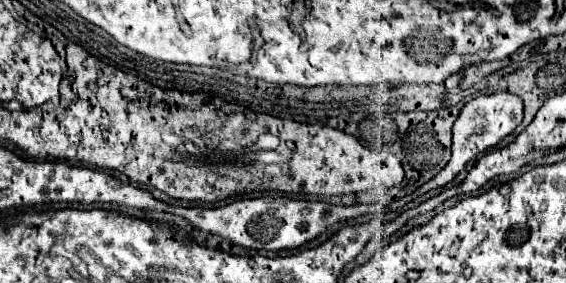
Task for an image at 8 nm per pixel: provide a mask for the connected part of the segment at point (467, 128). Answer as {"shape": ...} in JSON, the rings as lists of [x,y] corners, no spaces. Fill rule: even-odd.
{"shape":[[[513,93],[481,95],[481,97],[465,103],[457,121],[453,123],[453,129],[451,129],[451,133],[453,133],[453,155],[451,155],[449,163],[431,181],[427,181],[423,187],[419,187],[415,193],[411,193],[411,199],[415,199],[417,195],[423,195],[423,193],[429,193],[433,189],[445,187],[465,167],[465,163],[469,159],[473,159],[477,153],[483,153],[483,151],[491,149],[501,139],[505,139],[509,133],[513,133],[515,127],[521,123],[521,119],[523,119],[523,101]]]}

